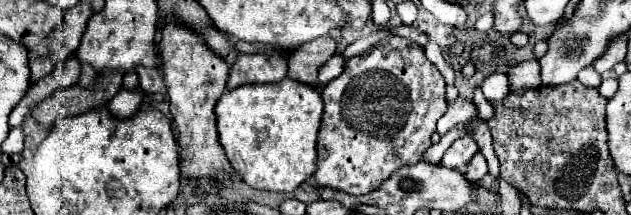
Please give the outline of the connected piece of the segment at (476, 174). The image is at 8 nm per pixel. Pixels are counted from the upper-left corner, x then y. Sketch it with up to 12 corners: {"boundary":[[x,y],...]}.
{"boundary":[[473,156],[465,176],[479,182],[487,174],[483,156]]}

